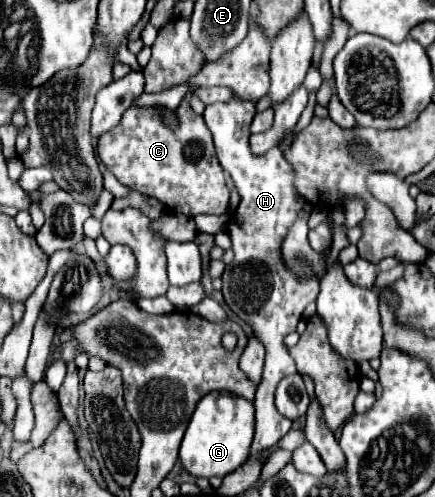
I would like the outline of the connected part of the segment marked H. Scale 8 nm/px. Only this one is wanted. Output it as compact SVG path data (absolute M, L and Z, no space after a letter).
M235 97L223 105L205 107L205 123L213 133L217 159L225 171L229 171L239 195L241 203L231 215L231 223L227 231L231 233L235 259L225 267L223 273L223 297L233 313L237 313L245 323L253 327L253 333L265 345L265 367L263 381L257 387L255 395L255 439L251 445L251 453L273 447L287 431L289 419L279 415L273 405L275 389L279 381L291 373L297 373L295 361L289 355L283 339L291 331L297 329L301 321L303 309L317 299L319 281L311 281L311 277L295 277L283 261L279 261L279 245L287 235L287 225L295 221L297 211L305 205L303 197L297 195L293 187L291 165L285 161L279 145L269 149L263 155L253 155L249 151L249 125L255 115L255 101L235 101Z

